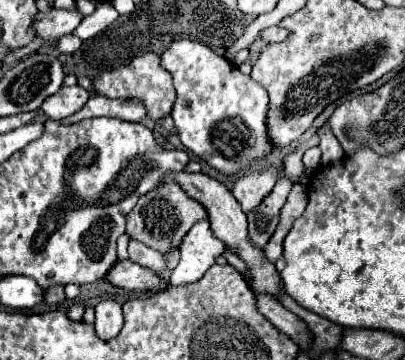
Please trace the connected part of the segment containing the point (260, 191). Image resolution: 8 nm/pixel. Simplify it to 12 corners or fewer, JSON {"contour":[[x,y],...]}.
{"contour":[[265,166],[235,178],[243,212],[273,190],[281,168]]}

